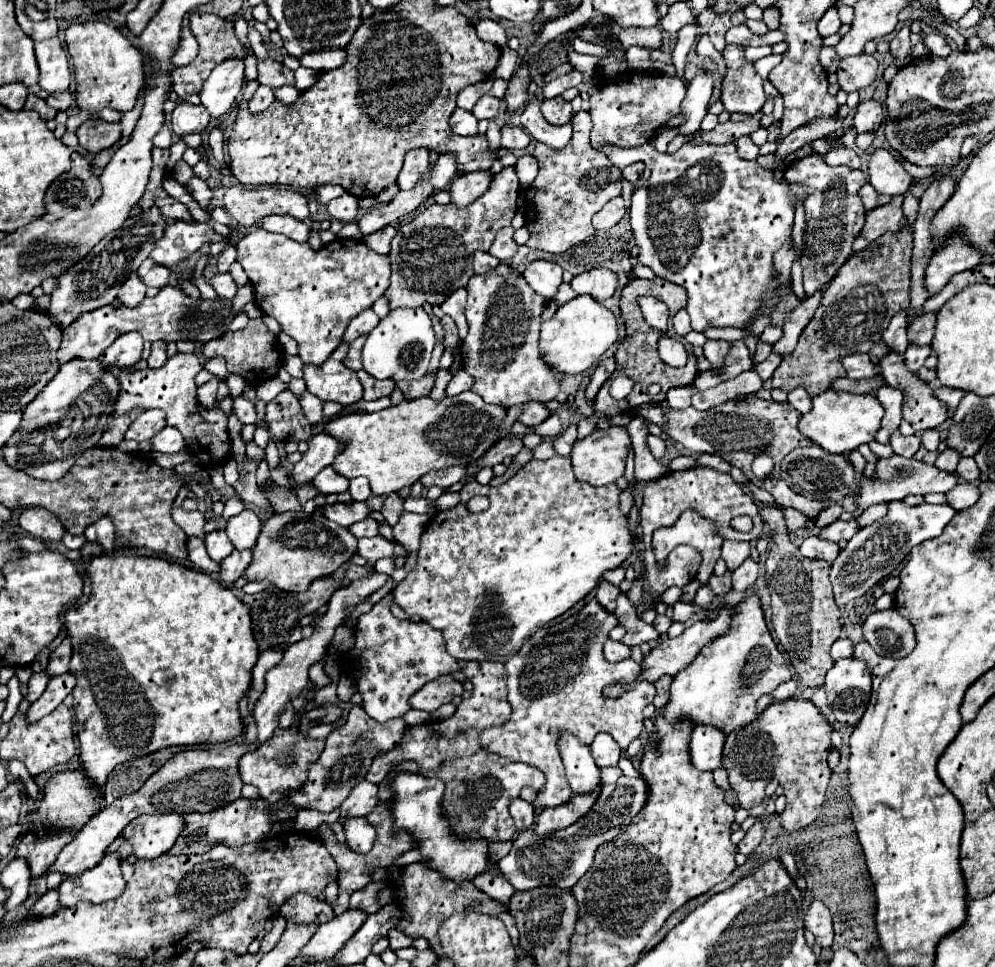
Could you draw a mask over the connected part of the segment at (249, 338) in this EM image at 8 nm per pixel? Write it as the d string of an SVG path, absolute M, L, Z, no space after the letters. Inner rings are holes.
M261 318L249 320L249 324L243 330L229 332L221 338L215 338L213 340L213 356L223 356L227 360L227 370L243 376L245 382L251 386L257 386L257 384L265 382L267 378L275 376L281 366L281 358L283 358L277 336L273 336L267 330L267 326Z

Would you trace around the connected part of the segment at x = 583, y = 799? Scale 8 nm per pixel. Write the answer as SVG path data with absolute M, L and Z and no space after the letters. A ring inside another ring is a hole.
M577 794L577 796L571 796L571 800L561 806L541 810L541 814L537 816L537 822L535 822L535 832L551 834L555 830L571 826L575 820L579 820L581 816L585 816L589 812L595 798L597 798L597 794L585 794L585 796Z

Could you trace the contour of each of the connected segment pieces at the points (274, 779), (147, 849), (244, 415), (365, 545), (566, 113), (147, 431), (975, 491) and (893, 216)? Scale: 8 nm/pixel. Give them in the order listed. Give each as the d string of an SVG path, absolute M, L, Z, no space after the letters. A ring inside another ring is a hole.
M293 724L291 728L287 730L281 730L277 728L275 734L259 744L253 752L247 752L241 760L239 760L239 772L241 772L241 778L245 784L253 784L259 788L259 794L261 798L265 798L267 802L275 804L277 800L285 798L285 794L289 790L293 790L295 786L301 786L301 782L305 782L305 770L307 770L307 764L317 760L321 750L323 750L323 740L309 740L309 738L303 738L297 730L297 724Z
M149 814L129 822L121 836L131 844L139 860L157 858L173 846L181 834L181 826L183 818L179 814Z
M237 396L233 400L233 410L235 410L241 424L255 424L255 420L257 420L255 404L251 400L247 400L245 396Z
M373 536L373 538L359 538L357 542L357 554L361 554L369 564L375 564L375 560L383 556L393 556L395 544L385 540L383 536Z
M557 96L553 100L543 100L541 114L551 124L557 124L557 126L567 124L571 120L571 104L565 102L561 96Z
M145 410L125 432L125 440L135 440L135 442L143 442L149 440L153 434L157 434L157 430L161 430L165 426L165 414L161 414L161 410Z
M959 482L947 492L947 504L955 510L965 510L979 500L979 488L973 482Z
M895 196L889 204L873 208L865 216L865 226L859 232L867 242L877 240L885 232L897 232L903 222L903 212L901 212L901 202L903 196Z

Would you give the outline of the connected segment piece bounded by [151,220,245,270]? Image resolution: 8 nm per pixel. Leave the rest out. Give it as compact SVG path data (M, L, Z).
M175 220L175 222L167 224L165 234L163 234L161 242L157 242L157 250L153 250L151 258L157 264L167 266L169 270L177 270L179 264L185 258L189 258L195 250L199 250L203 244L213 244L213 242L237 244L243 236L245 236L245 232L239 232L237 228L233 228L229 236L221 236L205 222Z

